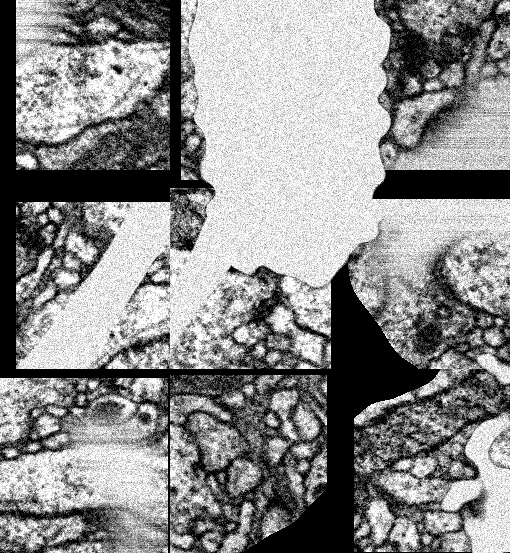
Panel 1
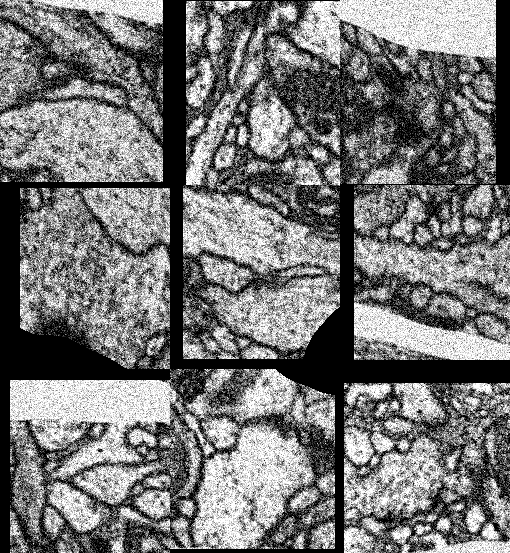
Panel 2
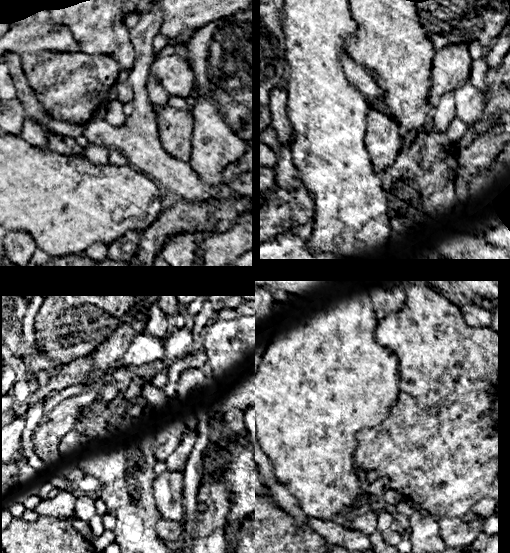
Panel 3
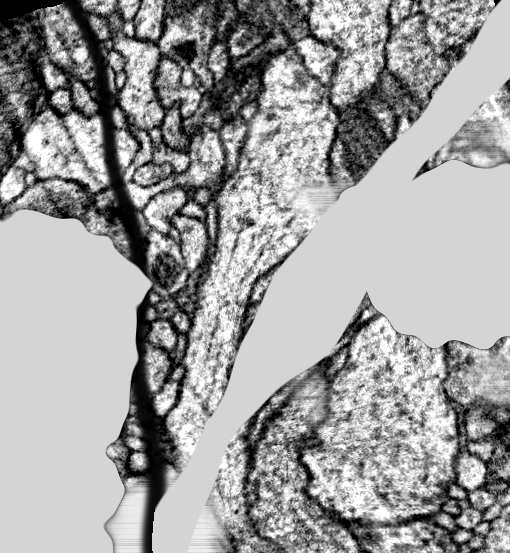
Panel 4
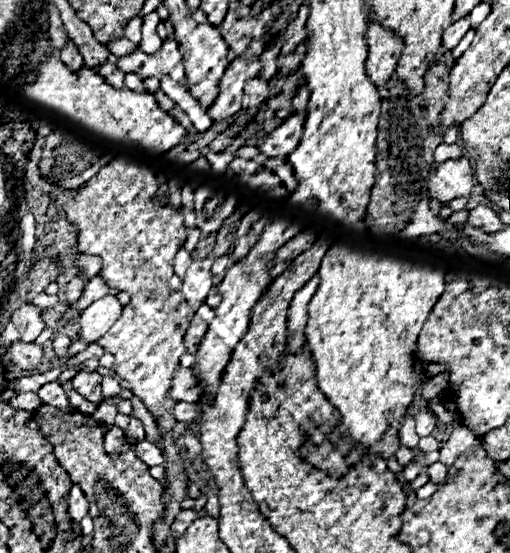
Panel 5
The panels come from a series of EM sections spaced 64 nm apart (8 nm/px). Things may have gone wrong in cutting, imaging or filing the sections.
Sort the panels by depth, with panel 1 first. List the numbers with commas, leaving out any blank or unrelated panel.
1, 4, 5, 2, 3

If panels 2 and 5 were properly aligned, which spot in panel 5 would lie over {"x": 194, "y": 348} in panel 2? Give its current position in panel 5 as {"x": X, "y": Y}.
{"x": 471, "y": 61}

